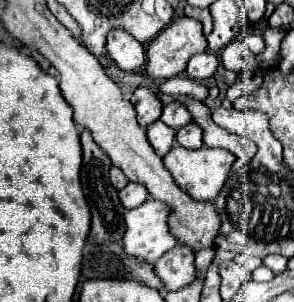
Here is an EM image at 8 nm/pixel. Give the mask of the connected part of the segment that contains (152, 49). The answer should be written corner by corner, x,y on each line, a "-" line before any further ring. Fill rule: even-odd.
173,19
147,49
147,75
155,81
165,81
185,71
191,55
207,49
203,27
197,19

